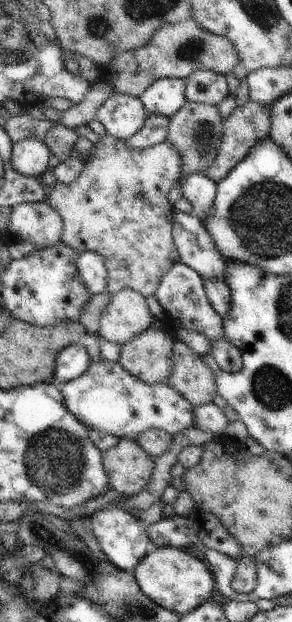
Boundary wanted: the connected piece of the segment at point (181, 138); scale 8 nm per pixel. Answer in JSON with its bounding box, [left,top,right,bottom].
[167,101,225,204]

